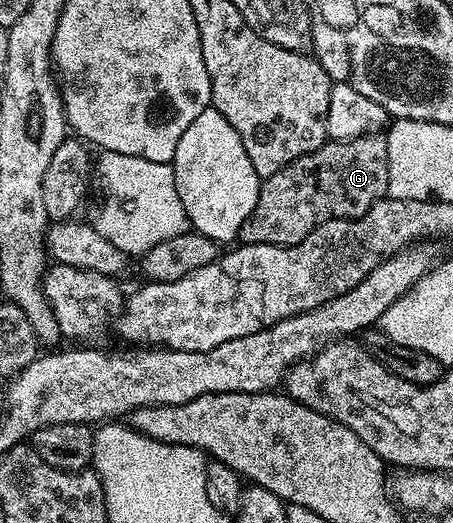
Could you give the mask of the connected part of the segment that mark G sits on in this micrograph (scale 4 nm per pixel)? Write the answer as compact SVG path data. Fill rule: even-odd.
M381 134L360 136L354 140L326 142L312 156L301 156L274 176L264 177L259 202L243 222L239 237L241 244L298 244L311 230L323 226L328 220L355 220L375 202L387 196L387 142Z

